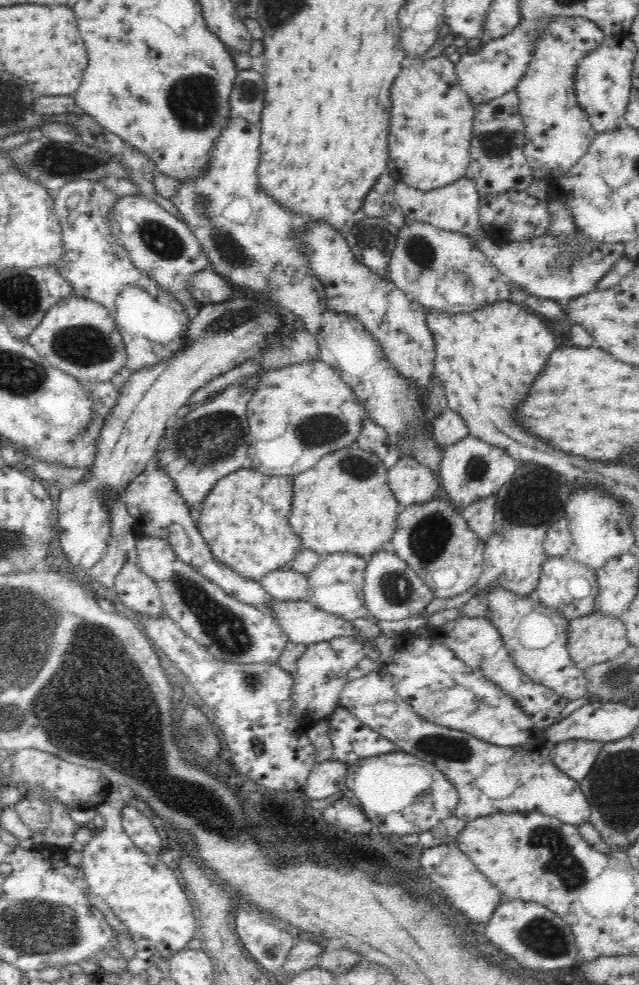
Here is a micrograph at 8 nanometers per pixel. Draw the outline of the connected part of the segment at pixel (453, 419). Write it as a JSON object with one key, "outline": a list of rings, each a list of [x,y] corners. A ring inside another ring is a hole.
{"outline":[[[446,408],[439,417],[431,418],[429,423],[431,436],[444,451],[469,435],[469,428],[464,419],[449,408]]]}

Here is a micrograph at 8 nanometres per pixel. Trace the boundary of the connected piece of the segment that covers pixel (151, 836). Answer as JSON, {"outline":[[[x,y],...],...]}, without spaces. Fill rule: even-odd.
{"outline":[[[124,806],[122,810],[122,826],[124,832],[134,840],[134,844],[138,848],[144,848],[144,846],[160,848],[162,846],[160,836],[156,834],[156,828],[152,826],[152,822],[144,814],[140,814],[136,808]]]}

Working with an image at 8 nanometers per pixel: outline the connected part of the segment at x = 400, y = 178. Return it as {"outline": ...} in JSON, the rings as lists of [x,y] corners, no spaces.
{"outline":[[[437,38],[425,54],[414,66],[402,68],[390,94],[392,94],[392,126],[390,126],[390,158],[388,172],[394,182],[404,183],[421,191],[439,189],[452,184],[467,173],[470,162],[470,142],[472,140],[475,105],[470,95],[459,83],[455,64],[444,54],[448,41]]]}

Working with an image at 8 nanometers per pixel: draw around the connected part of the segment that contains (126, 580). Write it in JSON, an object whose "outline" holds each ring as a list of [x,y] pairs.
{"outline":[[[126,562],[115,578],[118,602],[134,612],[162,616],[163,602],[156,583],[138,565]]]}

